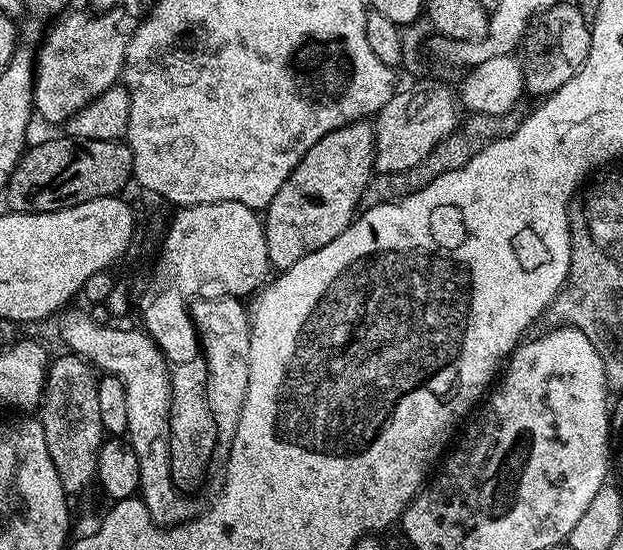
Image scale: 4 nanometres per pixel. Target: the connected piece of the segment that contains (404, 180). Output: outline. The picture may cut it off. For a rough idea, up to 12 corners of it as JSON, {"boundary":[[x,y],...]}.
{"boundary":[[471,113],[416,168],[375,173],[361,209],[402,202],[496,140],[526,119]]}

